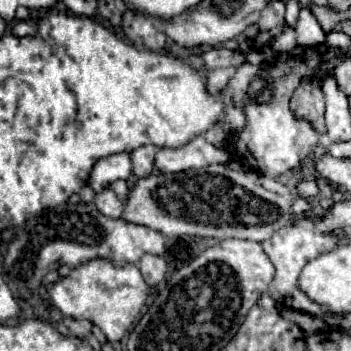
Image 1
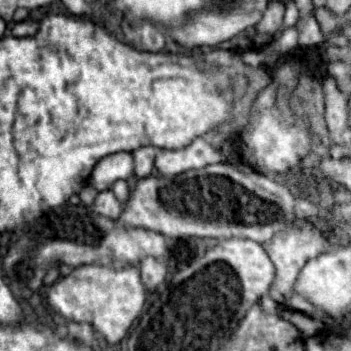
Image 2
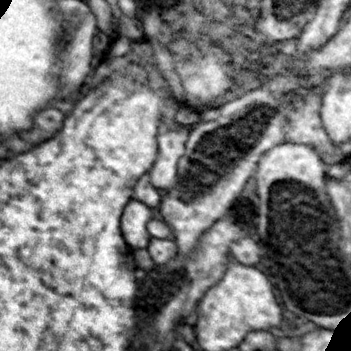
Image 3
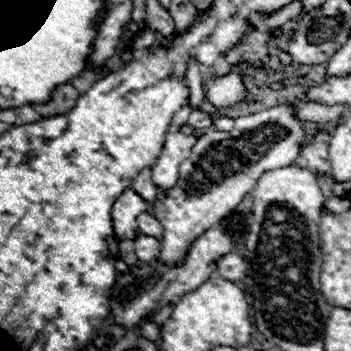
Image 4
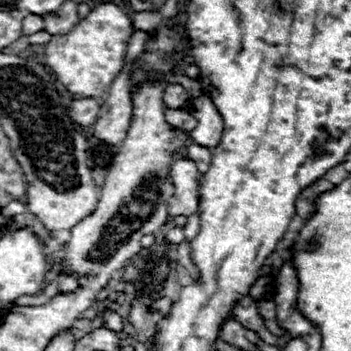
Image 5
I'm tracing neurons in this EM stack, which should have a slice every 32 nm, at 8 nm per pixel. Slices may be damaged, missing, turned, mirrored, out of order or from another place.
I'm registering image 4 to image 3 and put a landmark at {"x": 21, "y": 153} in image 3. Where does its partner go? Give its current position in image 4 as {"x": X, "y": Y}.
{"x": 29, "y": 121}

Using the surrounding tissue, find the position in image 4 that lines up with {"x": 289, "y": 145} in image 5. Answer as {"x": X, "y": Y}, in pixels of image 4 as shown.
{"x": 58, "y": 161}

